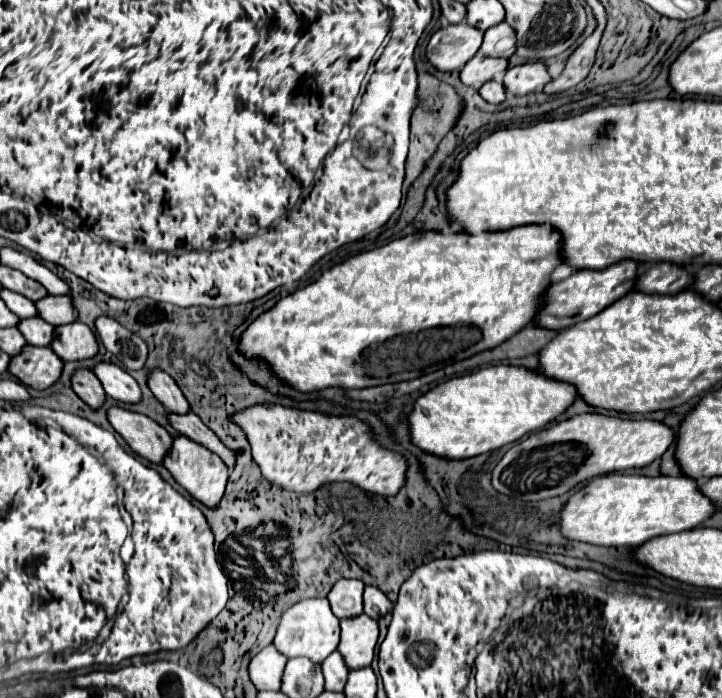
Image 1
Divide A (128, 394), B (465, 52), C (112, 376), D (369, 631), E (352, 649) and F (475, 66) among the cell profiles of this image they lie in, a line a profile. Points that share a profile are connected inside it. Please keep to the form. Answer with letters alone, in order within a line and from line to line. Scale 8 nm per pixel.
A C
B
D E
F

